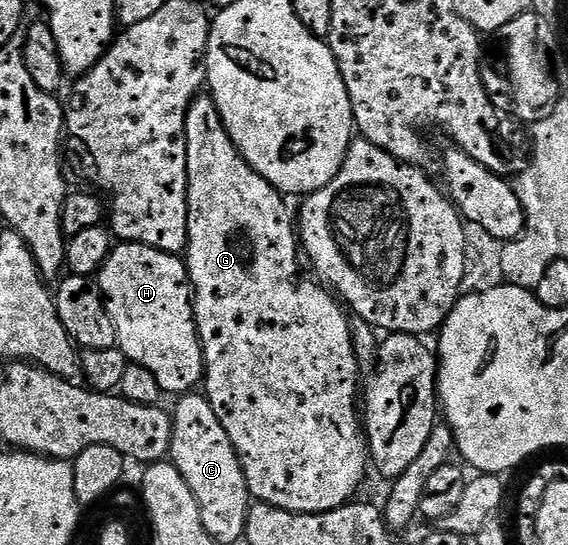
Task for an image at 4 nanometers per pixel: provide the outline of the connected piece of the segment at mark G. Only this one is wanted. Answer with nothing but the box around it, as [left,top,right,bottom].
[186,95,370,513]

